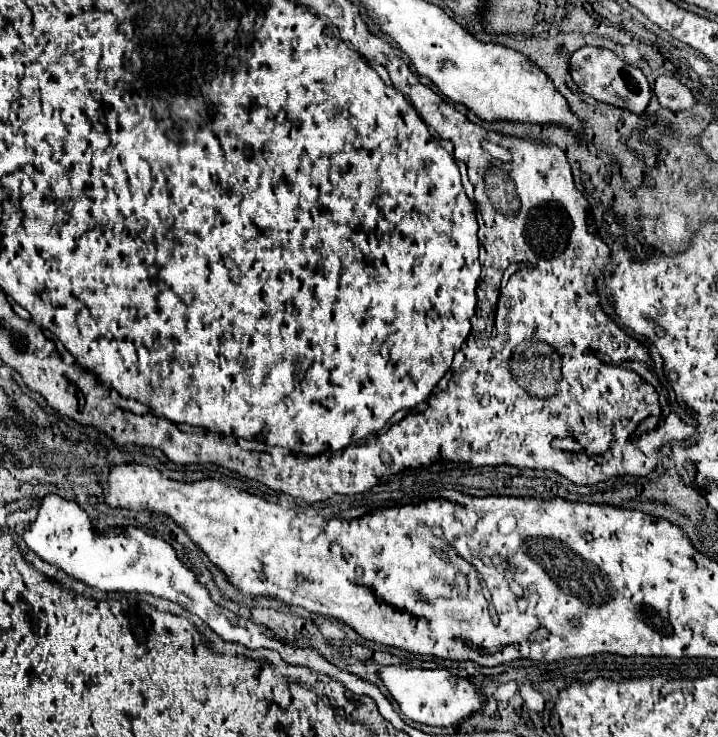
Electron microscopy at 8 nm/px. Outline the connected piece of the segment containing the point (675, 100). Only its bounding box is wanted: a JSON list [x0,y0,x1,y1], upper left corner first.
[654,76,696,110]

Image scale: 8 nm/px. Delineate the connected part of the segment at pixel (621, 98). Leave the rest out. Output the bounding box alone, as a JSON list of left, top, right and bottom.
[570,46,652,118]

